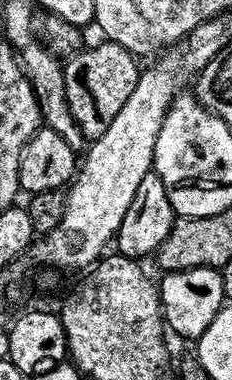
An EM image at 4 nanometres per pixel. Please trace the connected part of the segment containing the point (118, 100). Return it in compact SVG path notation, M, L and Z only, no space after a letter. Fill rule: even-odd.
M109 40L101 41L69 55L62 68L66 103L86 140L99 138L104 136L104 132L108 132L112 120L116 120L120 108L127 103L128 96L136 87L140 73L139 59L135 55L127 52L120 44Z

